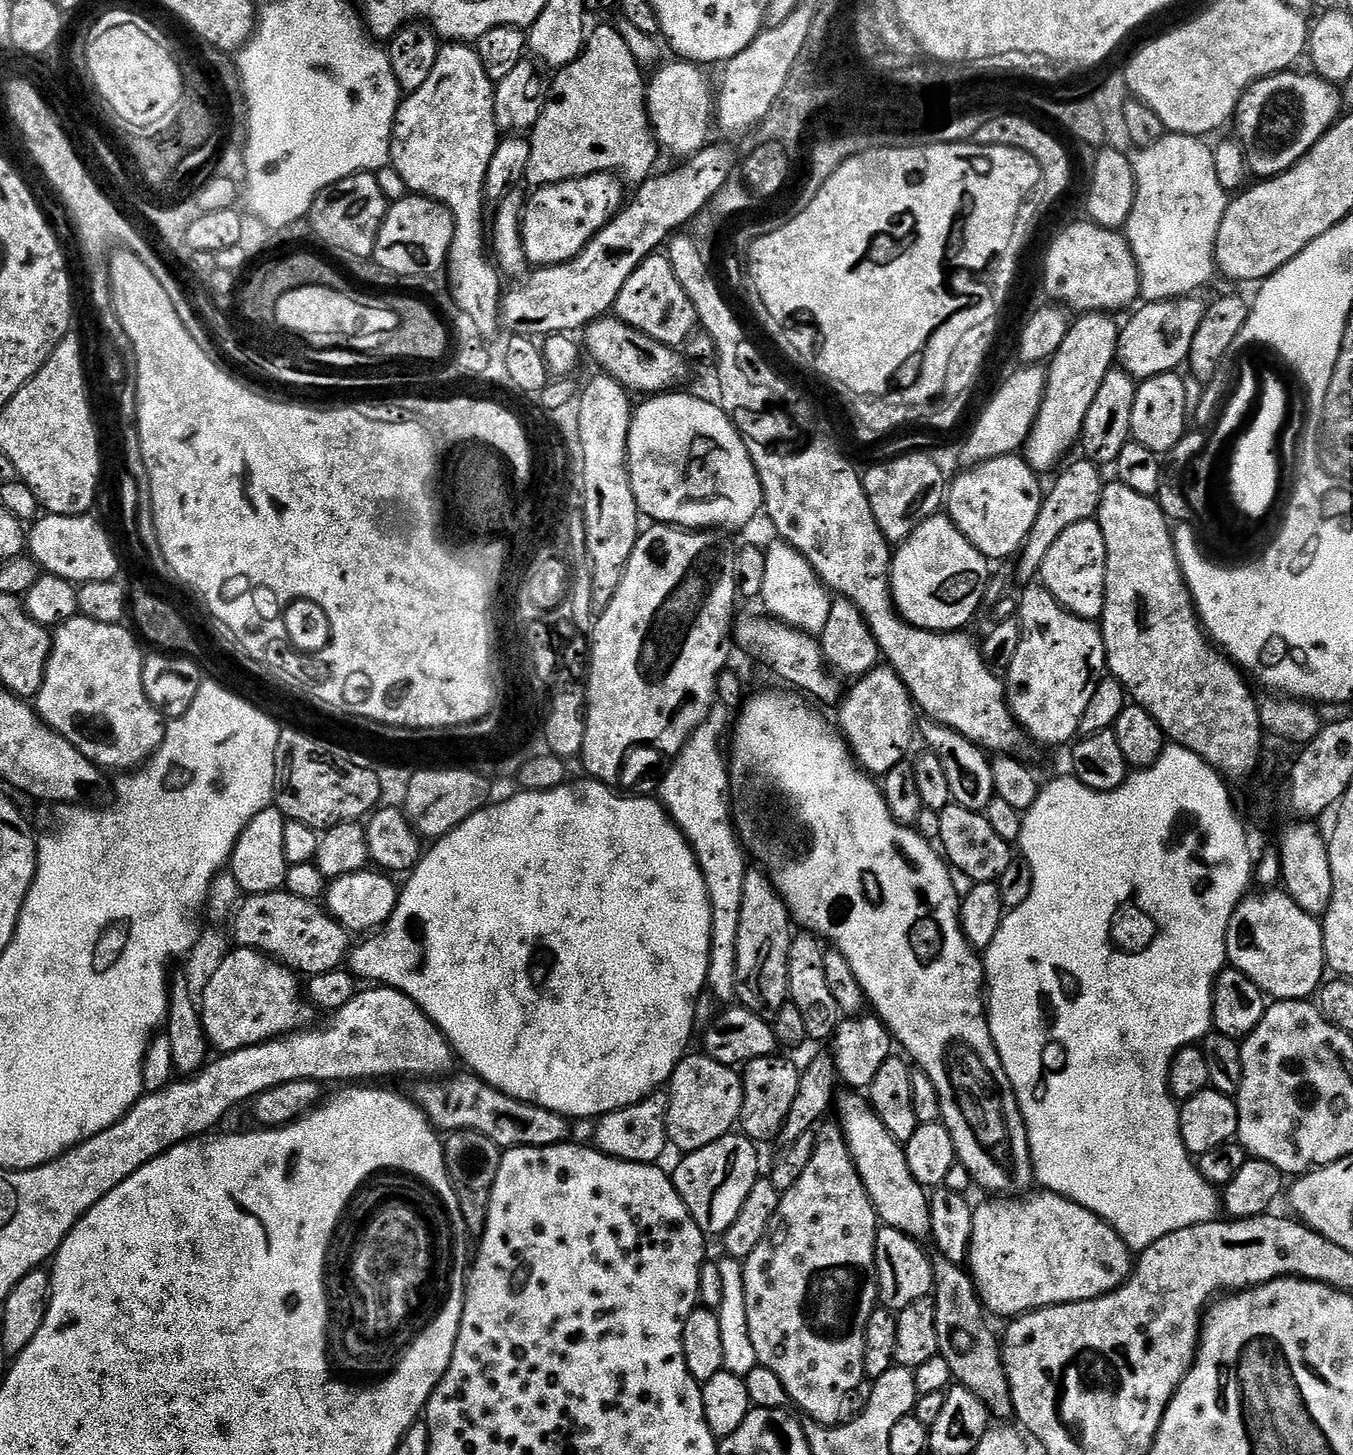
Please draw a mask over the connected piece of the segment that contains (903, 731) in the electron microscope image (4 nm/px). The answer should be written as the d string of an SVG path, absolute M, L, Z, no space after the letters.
M877 666L859 677L852 689L843 693L838 705L839 731L848 742L853 757L865 772L882 778L894 766L905 763L912 739L918 736L918 709L901 678L892 668Z

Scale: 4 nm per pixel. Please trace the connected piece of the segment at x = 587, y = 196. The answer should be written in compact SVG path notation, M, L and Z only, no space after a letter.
M599 172L537 188L527 197L520 222L521 238L529 265L549 268L570 262L616 217L626 203L621 177Z

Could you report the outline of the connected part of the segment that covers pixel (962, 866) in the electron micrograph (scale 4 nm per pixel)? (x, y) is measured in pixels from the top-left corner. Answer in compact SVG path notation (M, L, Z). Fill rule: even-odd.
M955 802L947 804L940 811L938 834L940 835L938 844L942 849L943 859L952 868L962 870L962 874L966 874L966 878L970 878L973 884L991 884L999 881L1006 866L1010 866L1010 862L1014 859L1013 845L1007 844L992 829L983 812L966 810L966 806Z

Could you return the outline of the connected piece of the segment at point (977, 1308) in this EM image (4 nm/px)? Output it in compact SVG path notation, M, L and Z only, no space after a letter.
M937 1255L932 1260L934 1281L934 1322L938 1322L938 1346L940 1355L950 1366L953 1381L959 1387L970 1390L988 1409L997 1421L1008 1422L1013 1419L1012 1395L1006 1378L1004 1363L1000 1357L1000 1340L992 1333L990 1325L984 1321L986 1309L976 1293L976 1284L971 1275L961 1265L948 1258Z

